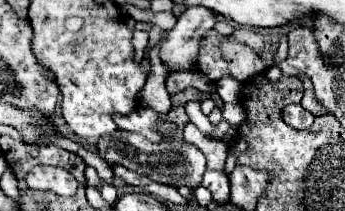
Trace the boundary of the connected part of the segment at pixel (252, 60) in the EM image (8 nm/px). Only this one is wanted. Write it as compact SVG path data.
M227 41L221 44L223 59L229 63L229 75L237 81L247 81L251 75L267 69L265 61L247 45L237 41Z

